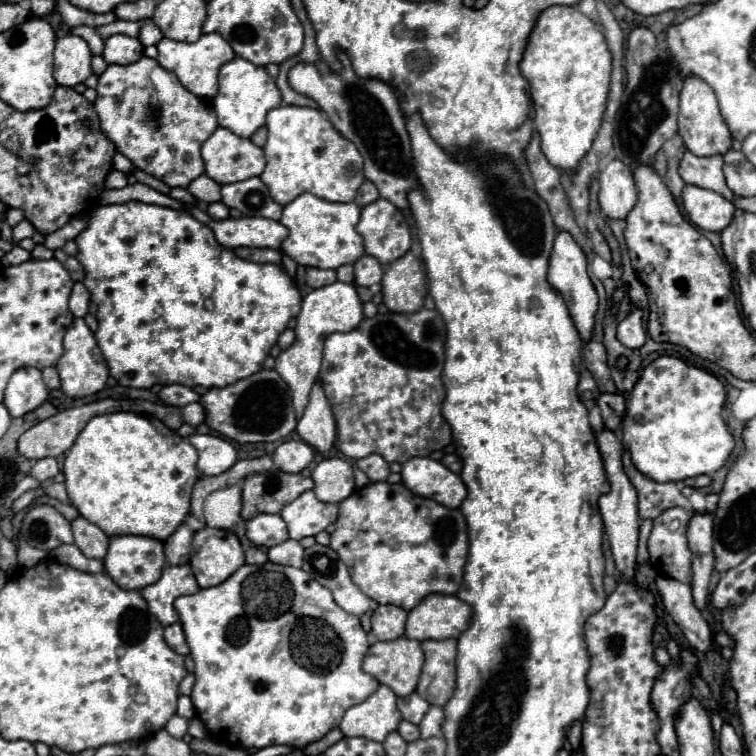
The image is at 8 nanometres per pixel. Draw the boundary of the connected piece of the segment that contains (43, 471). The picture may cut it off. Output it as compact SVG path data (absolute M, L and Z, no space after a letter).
M41 458L31 468L31 476L35 480L39 480L39 482L45 482L45 480L55 478L57 472L59 472L59 466L57 466L57 460L55 458Z

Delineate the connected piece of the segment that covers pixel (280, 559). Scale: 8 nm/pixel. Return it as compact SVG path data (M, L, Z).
M287 540L283 544L277 544L267 550L267 556L275 564L287 564L299 568L303 564L303 548L297 540Z

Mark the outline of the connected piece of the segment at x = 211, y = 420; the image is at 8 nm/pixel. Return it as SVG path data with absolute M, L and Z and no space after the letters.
M259 370L249 378L223 388L211 388L201 396L205 408L205 424L235 442L277 442L295 430L295 412L291 390L275 370Z

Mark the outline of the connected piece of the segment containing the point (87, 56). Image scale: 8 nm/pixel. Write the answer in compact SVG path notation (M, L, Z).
M79 36L57 38L55 46L55 80L61 86L77 86L85 82L91 72L91 50Z

